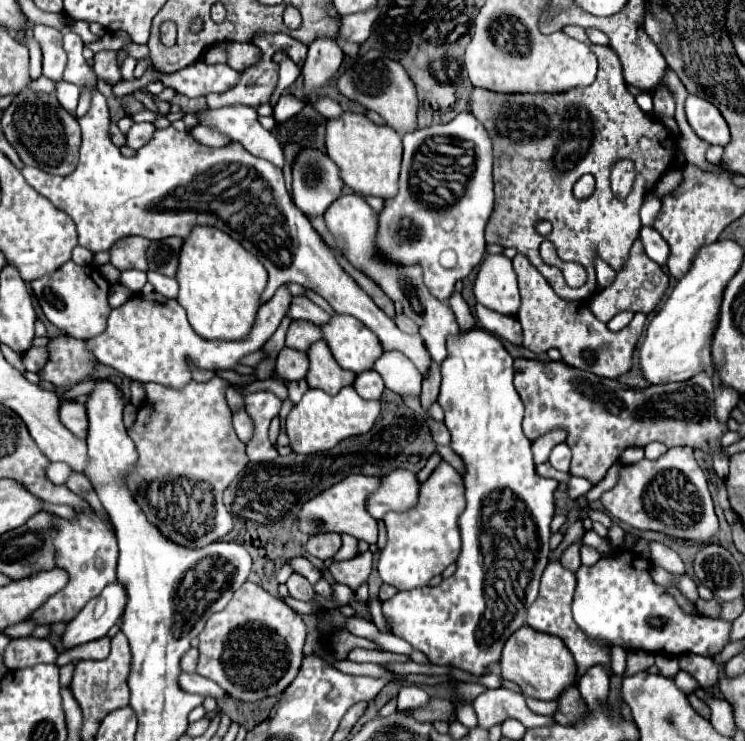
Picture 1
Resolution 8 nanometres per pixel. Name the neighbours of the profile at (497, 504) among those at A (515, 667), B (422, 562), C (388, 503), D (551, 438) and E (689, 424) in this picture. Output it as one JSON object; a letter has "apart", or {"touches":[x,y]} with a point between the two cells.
{"A":{"touches":[506,641]},"B":{"touches":[459,516]},"C":"apart","D":{"touches":[532,454]},"E":{"touches":[521,401]}}

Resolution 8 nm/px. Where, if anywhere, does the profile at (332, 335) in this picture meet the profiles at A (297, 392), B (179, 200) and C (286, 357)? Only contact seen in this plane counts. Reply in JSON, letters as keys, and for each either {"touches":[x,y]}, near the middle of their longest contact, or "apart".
{"A":"apart","B":{"touches":[366,326]},"C":"apart"}

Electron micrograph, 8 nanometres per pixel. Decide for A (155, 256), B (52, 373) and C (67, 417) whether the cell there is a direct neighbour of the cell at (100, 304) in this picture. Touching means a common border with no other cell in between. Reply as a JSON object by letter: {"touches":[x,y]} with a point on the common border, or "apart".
{"A":"apart","B":{"touches":[73,336]},"C":"apart"}

